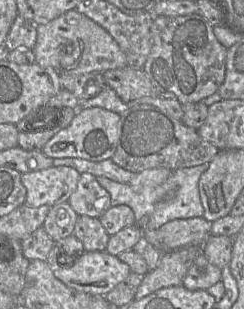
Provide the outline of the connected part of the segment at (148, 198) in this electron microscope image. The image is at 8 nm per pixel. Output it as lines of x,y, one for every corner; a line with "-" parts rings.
204,163
193,167
173,170
168,179
158,186
131,186
129,183
116,182
106,177
96,177
96,179
110,194
112,206
123,204
129,206
133,210
135,215
135,224
140,228
143,236
143,230
159,229
162,225
174,219
203,217
204,208
201,203
198,184
201,174
205,172
208,167
209,164

